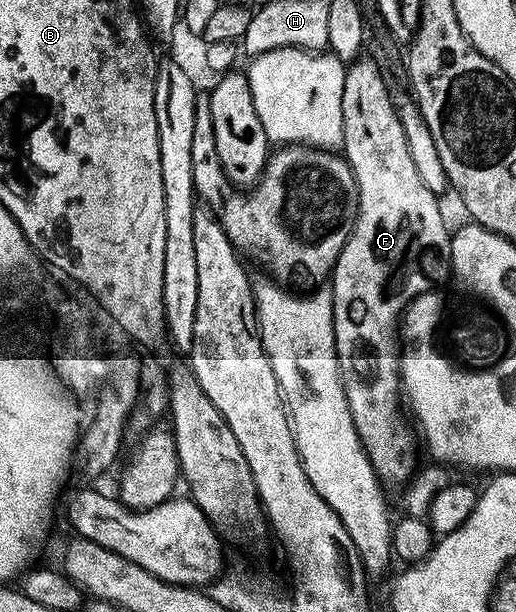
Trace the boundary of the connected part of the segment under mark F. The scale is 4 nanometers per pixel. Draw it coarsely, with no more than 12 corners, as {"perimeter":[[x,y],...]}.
{"perimeter":[[368,55],[345,71],[357,221],[331,274],[335,351],[377,478],[419,463],[405,310],[451,240]]}

